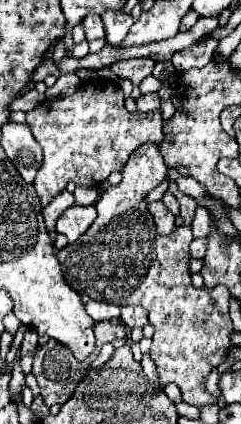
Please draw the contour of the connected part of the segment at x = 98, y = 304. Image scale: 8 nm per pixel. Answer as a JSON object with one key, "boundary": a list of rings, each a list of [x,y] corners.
{"boundary":[[[89,301],[87,313],[93,321],[105,321],[105,319],[115,319],[119,317],[119,307],[113,303],[103,303],[103,301]]]}

